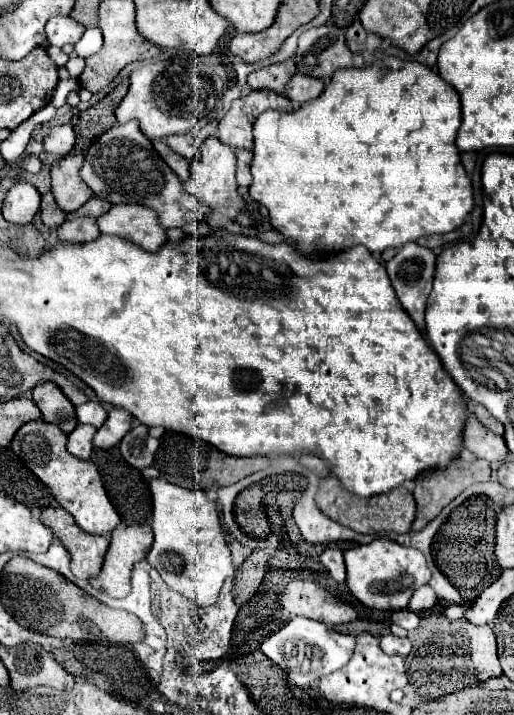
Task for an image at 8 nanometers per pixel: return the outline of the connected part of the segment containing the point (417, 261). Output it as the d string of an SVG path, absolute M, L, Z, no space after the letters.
M407 243L403 245L397 255L385 263L385 269L389 273L389 279L391 279L391 285L395 289L395 295L399 299L399 303L403 305L403 309L407 311L407 315L415 321L417 329L425 335L425 321L423 321L423 315L425 315L425 305L427 305L427 297L431 293L431 285L433 285L433 261L435 261L435 255L431 249L427 247L421 247L417 243Z

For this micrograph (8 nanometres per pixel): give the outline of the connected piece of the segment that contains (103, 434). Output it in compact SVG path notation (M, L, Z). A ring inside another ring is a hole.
M111 409L107 415L105 425L95 433L93 445L99 449L115 447L131 429L131 413L127 409Z

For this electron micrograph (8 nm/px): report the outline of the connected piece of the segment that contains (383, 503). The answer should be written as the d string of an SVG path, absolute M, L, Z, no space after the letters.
M329 475L325 479L321 479L321 487L317 493L317 505L321 507L321 511L331 517L333 521L339 521L345 527L355 529L357 533L375 533L375 531L397 531L397 533L409 533L411 525L415 521L417 515L417 507L415 507L415 499L409 491L401 491L401 489L391 489L389 493L381 493L377 495L377 509L373 509L371 503L363 503L363 501L355 501L357 495L347 493L345 487L337 481L337 477Z

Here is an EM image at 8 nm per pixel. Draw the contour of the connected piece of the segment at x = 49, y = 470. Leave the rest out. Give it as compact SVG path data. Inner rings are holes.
M45 421L25 423L11 441L13 453L21 457L27 463L27 467L49 487L57 503L75 517L75 523L83 531L91 535L107 535L119 525L119 515L105 493L101 475L91 461L73 457L65 445L67 435L57 425Z

